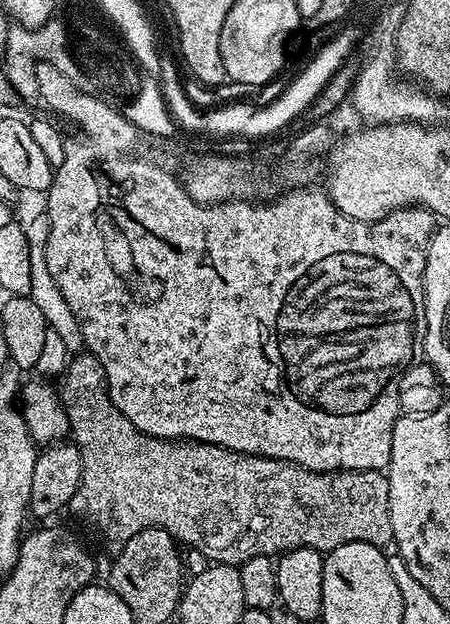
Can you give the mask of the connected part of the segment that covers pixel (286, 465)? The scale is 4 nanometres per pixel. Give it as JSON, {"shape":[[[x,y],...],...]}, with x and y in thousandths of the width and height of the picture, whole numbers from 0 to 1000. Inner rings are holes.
{"shape":[[[164,566],[153,577],[153,590],[140,601],[140,611],[131,619],[136,628],[136,646],[144,649],[144,659],[153,668],[153,696],[160,707],[176,718],[180,726],[180,742],[184,756],[180,758],[180,774],[167,788],[167,795],[153,804],[151,816],[164,817],[176,829],[189,830],[189,837],[216,856],[227,856],[242,869],[267,872],[282,867],[300,853],[324,849],[331,843],[353,843],[367,849],[396,870],[413,869],[420,875],[431,875],[451,893],[464,894],[467,902],[491,902],[533,909],[549,897],[567,891],[622,891],[638,881],[656,878],[691,878],[729,885],[753,878],[773,869],[822,869],[829,875],[849,878],[862,877],[873,867],[869,853],[869,821],[864,819],[864,769],[849,755],[842,753],[771,753],[764,756],[707,756],[702,753],[676,753],[669,747],[658,747],[651,740],[624,740],[618,734],[584,734],[578,728],[533,728],[520,721],[507,721],[493,715],[480,715],[467,708],[424,708],[418,705],[387,705],[380,702],[338,702],[331,696],[320,696],[282,673],[256,654],[256,647],[242,633],[242,620],[233,615],[233,598],[220,583],[220,577],[202,566]]]}

